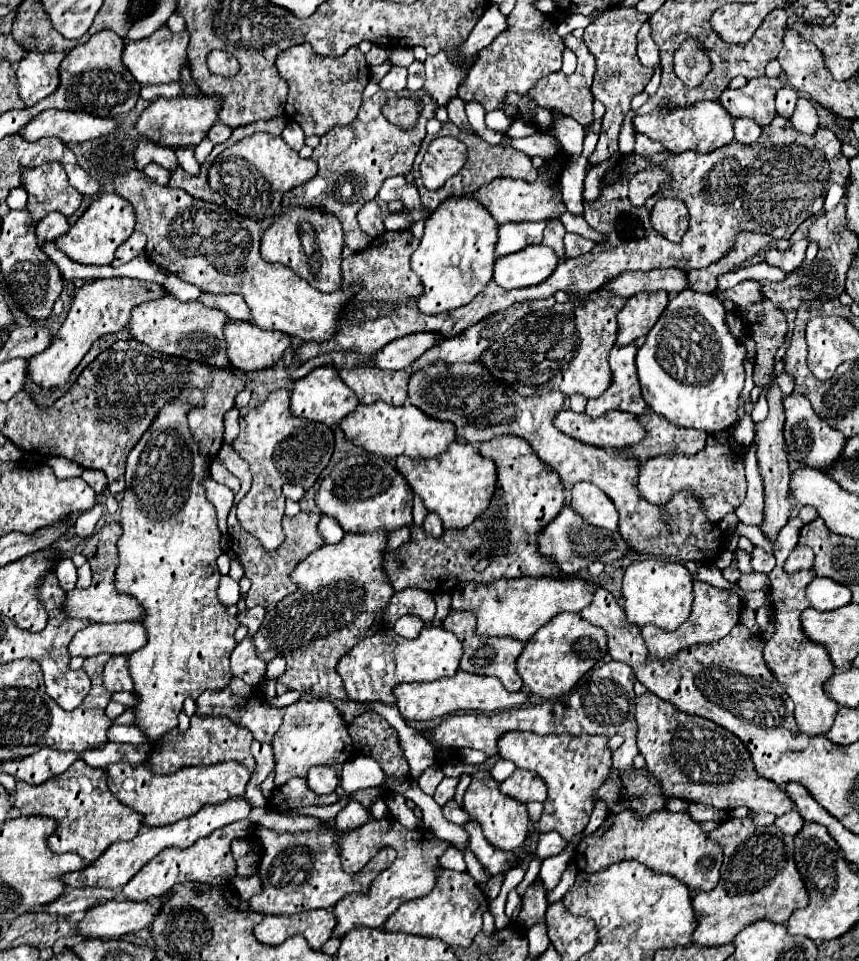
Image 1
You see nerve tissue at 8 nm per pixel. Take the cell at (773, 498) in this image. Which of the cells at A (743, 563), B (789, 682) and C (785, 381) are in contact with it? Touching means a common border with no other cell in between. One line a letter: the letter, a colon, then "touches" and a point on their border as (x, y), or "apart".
A: apart
B: touches (781, 528)
C: touches (779, 389)

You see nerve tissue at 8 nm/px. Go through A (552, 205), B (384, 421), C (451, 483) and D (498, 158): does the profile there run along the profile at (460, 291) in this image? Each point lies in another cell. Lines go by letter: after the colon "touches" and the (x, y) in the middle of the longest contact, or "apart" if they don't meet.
A: touches (485, 208)
B: apart
C: apart
D: touches (447, 197)

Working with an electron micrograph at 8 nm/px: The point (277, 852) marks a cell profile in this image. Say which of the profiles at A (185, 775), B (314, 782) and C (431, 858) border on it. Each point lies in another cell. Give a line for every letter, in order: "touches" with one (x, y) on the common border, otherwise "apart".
A: apart
B: apart
C: touches (361, 868)

